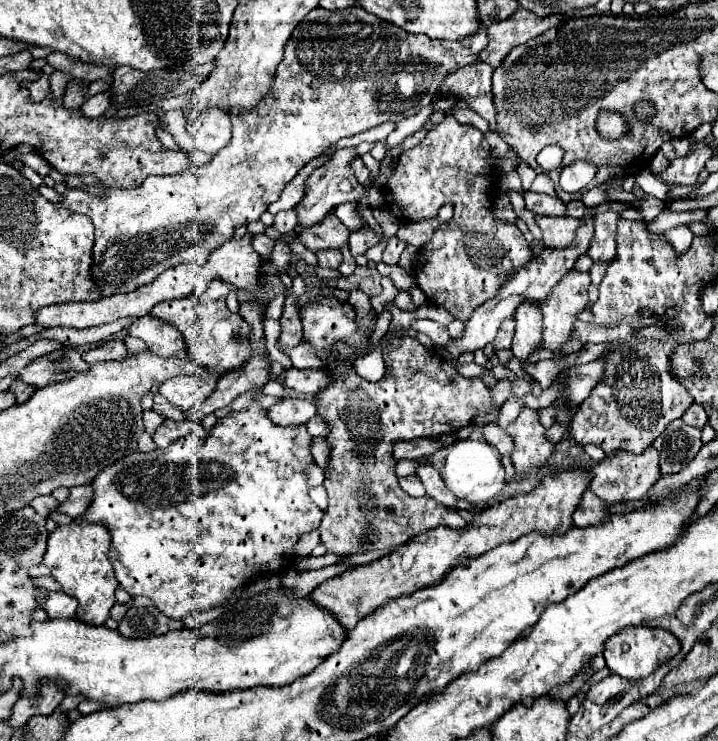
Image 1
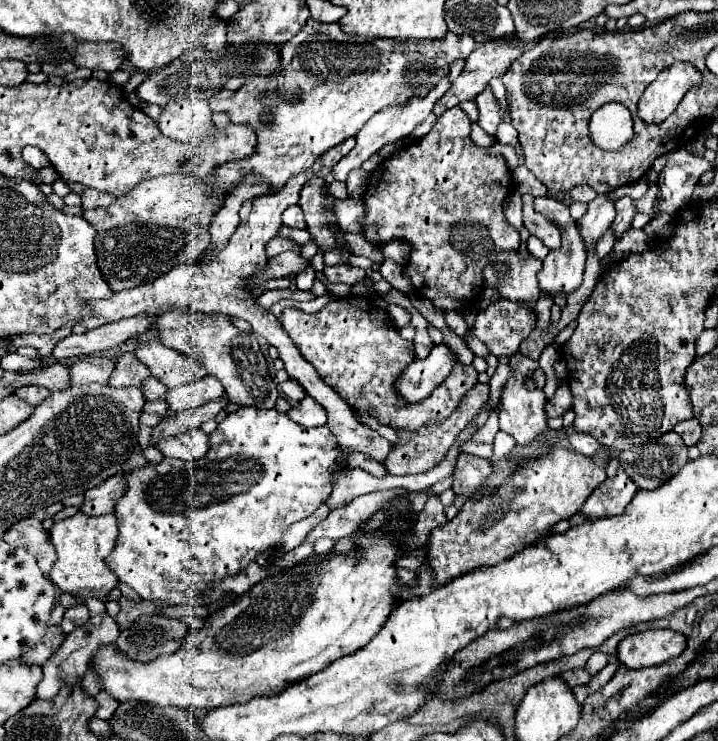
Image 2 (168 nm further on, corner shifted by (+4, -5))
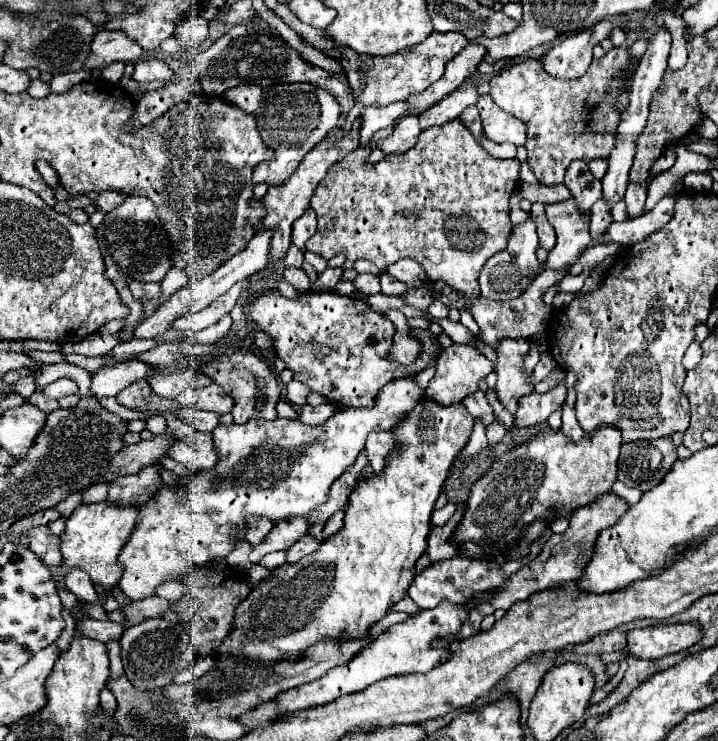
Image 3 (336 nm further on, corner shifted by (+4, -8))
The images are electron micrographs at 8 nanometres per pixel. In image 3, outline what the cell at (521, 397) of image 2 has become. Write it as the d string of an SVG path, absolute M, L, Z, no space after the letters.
M507 339L505 343L501 343L501 347L497 347L499 363L495 367L495 373L499 379L495 391L505 411L509 411L511 415L517 413L519 399L533 393L533 385L531 385L533 373L525 373L523 369L527 351L529 351L529 343L525 339L515 339L515 341Z

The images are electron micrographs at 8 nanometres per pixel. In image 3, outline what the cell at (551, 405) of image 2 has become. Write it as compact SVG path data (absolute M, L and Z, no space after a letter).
M559 385L547 393L535 393L521 399L521 407L515 417L515 427L529 427L529 425L541 425L547 421L547 417L553 411L559 411L565 401L565 385Z

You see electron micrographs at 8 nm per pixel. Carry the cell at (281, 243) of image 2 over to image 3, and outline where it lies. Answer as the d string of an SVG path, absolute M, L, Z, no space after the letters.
M291 245L289 251L287 251L287 255L285 255L285 259L283 259L283 263L285 263L285 267L297 267L297 269L301 269L301 265L303 265L303 251L299 247Z

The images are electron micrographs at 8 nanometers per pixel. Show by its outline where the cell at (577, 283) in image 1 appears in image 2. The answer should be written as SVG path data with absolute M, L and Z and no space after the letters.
M543 196L543 198L535 198L535 210L541 212L541 214L545 214L545 216L549 216L549 218L559 226L561 236L563 236L563 238L561 238L563 242L561 242L559 250L551 250L551 252L547 254L547 258L543 260L543 268L541 268L539 276L537 276L537 278L539 278L539 288L541 288L541 292L549 292L549 294L553 294L553 296L555 296L557 292L569 294L569 292L573 292L575 288L579 288L581 282L583 282L585 256L587 256L587 252L585 252L585 242L581 240L581 234L577 232L577 224L575 224L575 220L573 220L571 214L569 214L569 206L567 206L567 204Z

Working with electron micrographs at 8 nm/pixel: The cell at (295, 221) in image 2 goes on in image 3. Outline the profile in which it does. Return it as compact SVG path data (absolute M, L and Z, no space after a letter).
M307 209L297 219L297 223L293 223L293 237L291 237L293 245L303 249L305 241L315 233L315 227L317 227L317 215L313 215L313 209Z

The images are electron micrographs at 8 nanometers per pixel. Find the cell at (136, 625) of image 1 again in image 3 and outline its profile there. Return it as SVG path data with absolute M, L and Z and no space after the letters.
M145 619L143 623L125 629L121 637L121 659L127 679L137 689L149 691L169 685L177 673L193 665L193 661L197 659L197 651L191 647L189 635L179 623L169 623L165 619Z

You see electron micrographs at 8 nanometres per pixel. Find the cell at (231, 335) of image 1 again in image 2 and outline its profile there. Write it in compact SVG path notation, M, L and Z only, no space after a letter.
M173 310L159 316L155 322L155 330L159 330L161 344L197 360L207 370L207 374L215 376L223 384L229 402L235 402L241 408L243 406L265 408L265 410L275 408L279 390L269 374L269 366L257 344L257 338L253 334L245 334L239 328L235 328L229 316L211 314L207 316L207 320L193 324L191 314L193 310Z

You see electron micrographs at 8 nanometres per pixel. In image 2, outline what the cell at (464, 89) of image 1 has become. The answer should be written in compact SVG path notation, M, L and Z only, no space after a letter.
M487 86L477 98L475 98L477 106L479 106L479 126L491 136L495 136L497 132L497 126L505 120L505 112L501 110L499 102L491 88Z

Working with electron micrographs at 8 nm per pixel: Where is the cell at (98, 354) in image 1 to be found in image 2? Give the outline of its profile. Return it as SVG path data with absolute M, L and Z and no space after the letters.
M123 354L123 356L115 358L115 364L117 364L117 368L109 380L109 386L113 386L113 388L121 388L121 386L141 388L141 384L151 376L147 372L147 368L133 354Z

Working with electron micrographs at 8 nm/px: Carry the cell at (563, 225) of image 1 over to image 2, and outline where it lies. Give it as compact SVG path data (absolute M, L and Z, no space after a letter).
M525 194L523 196L523 224L525 228L537 236L549 250L553 248L559 248L561 244L561 234L557 230L557 226L547 218L547 216L541 216L539 212L535 212L533 208L533 196Z

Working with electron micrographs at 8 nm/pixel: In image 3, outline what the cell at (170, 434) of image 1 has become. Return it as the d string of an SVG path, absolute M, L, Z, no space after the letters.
M191 433L185 439L177 439L169 447L167 455L193 471L209 469L217 463L213 439L209 433Z

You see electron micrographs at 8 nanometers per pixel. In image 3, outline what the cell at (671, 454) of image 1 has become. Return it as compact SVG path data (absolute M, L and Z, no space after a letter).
M671 437L653 441L633 441L621 445L619 475L627 487L653 487L663 481L677 461L677 447Z

